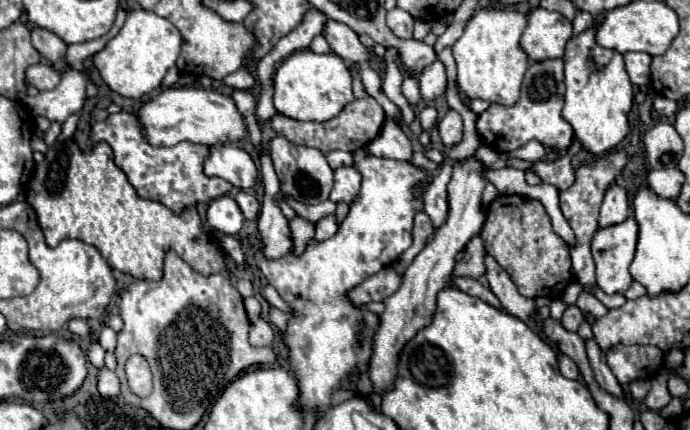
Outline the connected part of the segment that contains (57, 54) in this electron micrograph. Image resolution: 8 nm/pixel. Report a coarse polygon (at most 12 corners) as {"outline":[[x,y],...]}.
{"outline":[[31,29],[33,47],[63,71],[67,43],[53,31]]}

